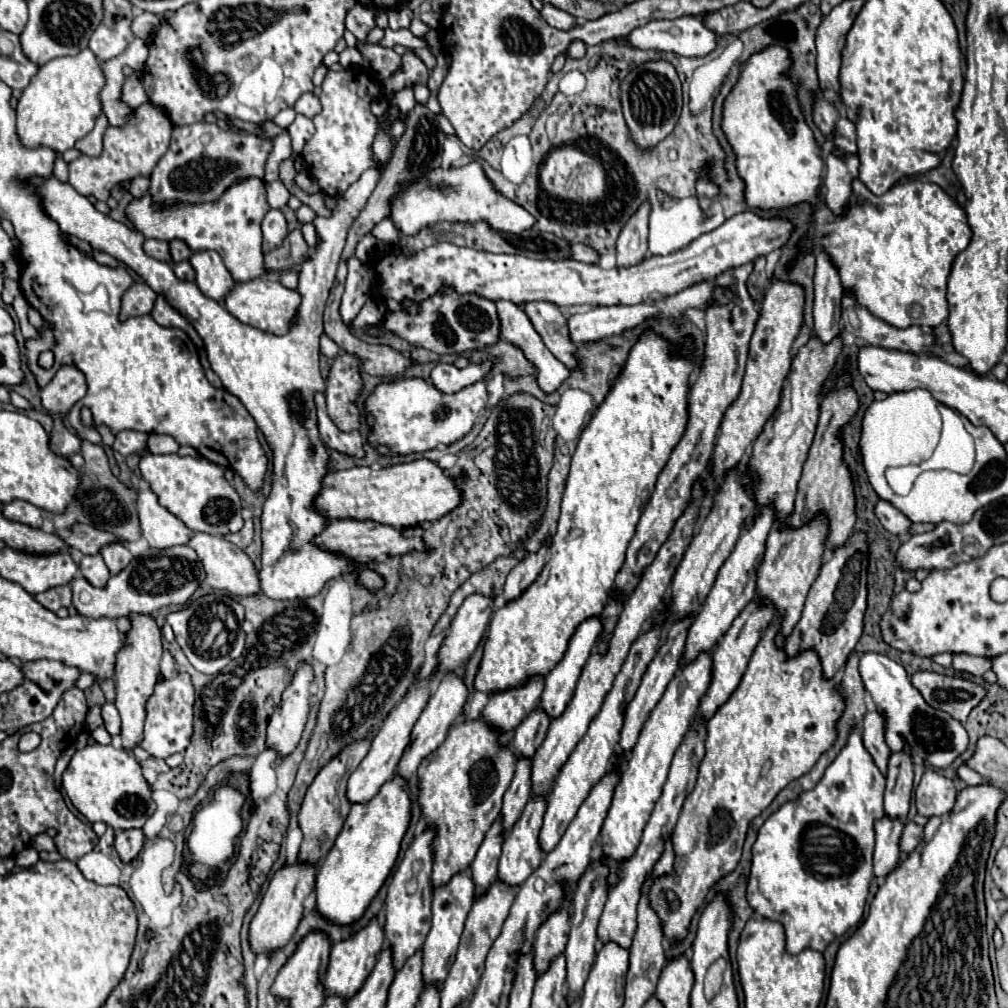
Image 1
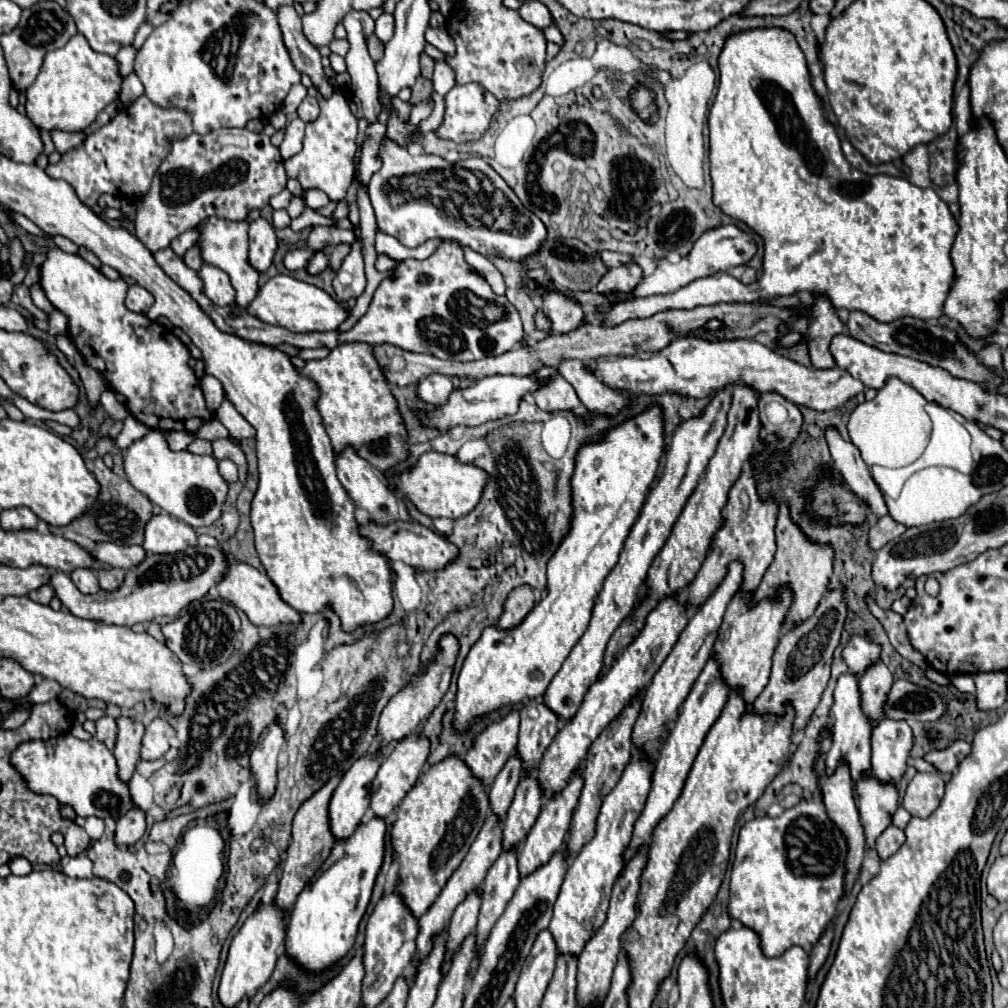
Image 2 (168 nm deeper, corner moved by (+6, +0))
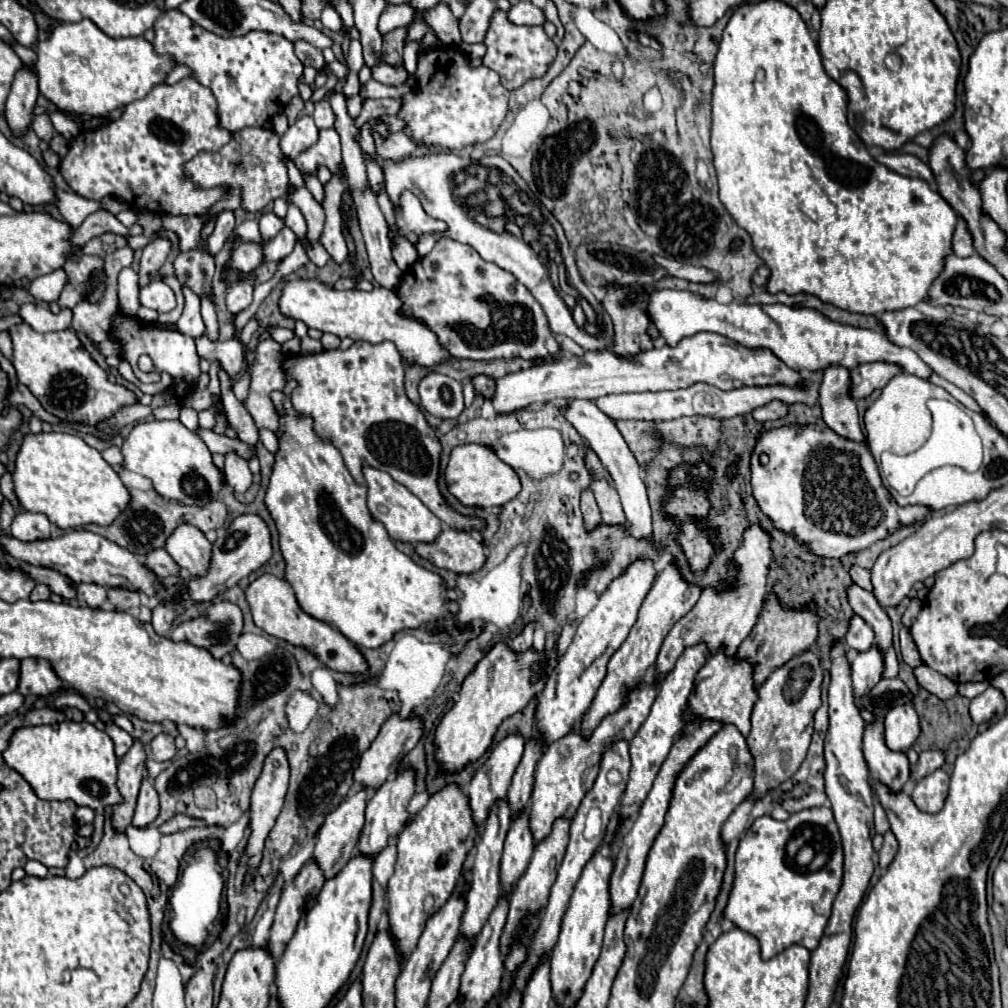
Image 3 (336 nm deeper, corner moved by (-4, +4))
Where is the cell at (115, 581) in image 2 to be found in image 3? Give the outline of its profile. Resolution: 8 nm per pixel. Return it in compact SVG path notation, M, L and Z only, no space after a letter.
M109 587L107 593L109 593L109 603L115 605L117 611L127 611L127 609L137 609L139 607L139 591Z

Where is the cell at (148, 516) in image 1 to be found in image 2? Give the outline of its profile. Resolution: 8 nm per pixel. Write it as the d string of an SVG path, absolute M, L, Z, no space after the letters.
M157 513L145 527L145 551L149 553L177 553L185 551L185 547L193 547L197 543L195 531L177 519L171 519L167 513Z

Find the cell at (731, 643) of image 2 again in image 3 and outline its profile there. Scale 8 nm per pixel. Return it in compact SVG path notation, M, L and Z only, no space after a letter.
M723 647L713 651L695 677L695 689L691 693L689 707L685 711L685 721L699 715L705 719L717 719L721 723L733 723L747 737L751 731L751 711L759 699L757 685L753 679L755 667L757 665L745 657L737 657L737 655L729 657Z

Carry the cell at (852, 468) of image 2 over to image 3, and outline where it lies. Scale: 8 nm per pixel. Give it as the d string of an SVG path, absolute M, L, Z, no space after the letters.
M829 365L823 371L823 381L819 385L819 403L823 409L823 421L829 429L849 441L865 443L855 401L849 397L849 369Z

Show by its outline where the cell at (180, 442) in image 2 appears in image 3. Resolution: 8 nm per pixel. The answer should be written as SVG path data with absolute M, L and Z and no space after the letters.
M199 427L199 429L197 429L197 435L203 439L203 443L209 447L211 453L223 453L223 455L225 455L225 453L229 453L229 451L237 451L243 459L249 459L249 457L255 455L255 447L249 449L243 441L239 441L239 439L229 439L229 437L219 435L219 433L211 431L211 429Z

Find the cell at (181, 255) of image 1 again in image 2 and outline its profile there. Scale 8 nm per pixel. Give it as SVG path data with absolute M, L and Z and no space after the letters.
M193 227L193 229L189 229L189 231L181 233L181 235L177 235L177 239L173 239L173 243L171 243L171 249L177 255L185 255L185 251L189 247L193 247L195 243L197 243L197 227Z

